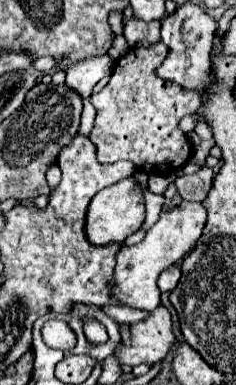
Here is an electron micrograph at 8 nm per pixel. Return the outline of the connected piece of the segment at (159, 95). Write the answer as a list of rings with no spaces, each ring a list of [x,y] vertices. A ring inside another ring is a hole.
[[[157,41],[151,47],[131,47],[127,55],[117,59],[115,69],[111,73],[111,81],[97,95],[91,95],[91,103],[97,109],[97,119],[89,137],[99,149],[101,163],[115,163],[119,159],[129,159],[135,163],[137,169],[151,173],[151,171],[177,171],[185,161],[189,161],[193,145],[187,139],[187,135],[179,129],[179,121],[183,115],[199,111],[201,97],[197,95],[197,91],[159,79],[153,73],[155,65],[161,65],[161,61],[165,59],[165,53],[167,49],[161,41]]]

